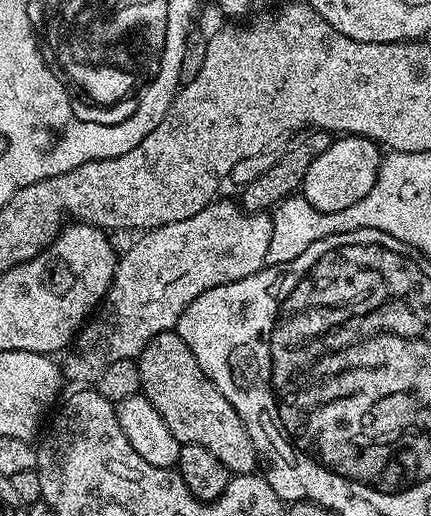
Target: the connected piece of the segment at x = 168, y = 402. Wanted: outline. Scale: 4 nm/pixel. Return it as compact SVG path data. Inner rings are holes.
M173 330L155 336L140 352L136 365L140 375L140 392L154 406L154 410L158 410L158 414L162 414L166 426L170 426L174 438L178 438L180 445L206 446L206 450L210 450L210 454L214 454L214 458L218 458L218 462L222 462L228 467L229 473L237 476L246 476L257 471L258 453L242 418L238 418L238 410L234 410L234 406L230 406L226 394L222 394L222 390L218 390L218 386L214 386L214 382L210 382L210 378L206 378L202 366L198 366L198 362L194 358L190 346L186 346L186 342L182 342L182 338L177 332Z

